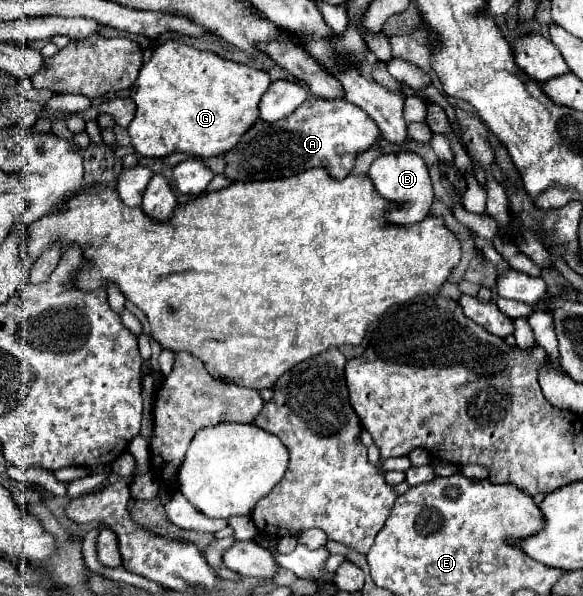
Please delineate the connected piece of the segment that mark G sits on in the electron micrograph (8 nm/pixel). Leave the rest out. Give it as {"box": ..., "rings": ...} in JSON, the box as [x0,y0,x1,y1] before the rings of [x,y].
{"box":[127,40,269,158],"rings":[[[165,40],[155,46],[149,62],[145,62],[139,78],[135,80],[137,88],[133,86],[129,94],[129,98],[137,104],[135,118],[127,128],[133,148],[141,156],[149,158],[161,158],[171,152],[187,152],[203,158],[219,156],[231,150],[241,140],[243,132],[249,130],[251,124],[259,118],[257,104],[267,92],[269,84],[269,74],[263,70],[225,60],[213,52],[197,50],[195,46],[187,46],[177,40]]]}

